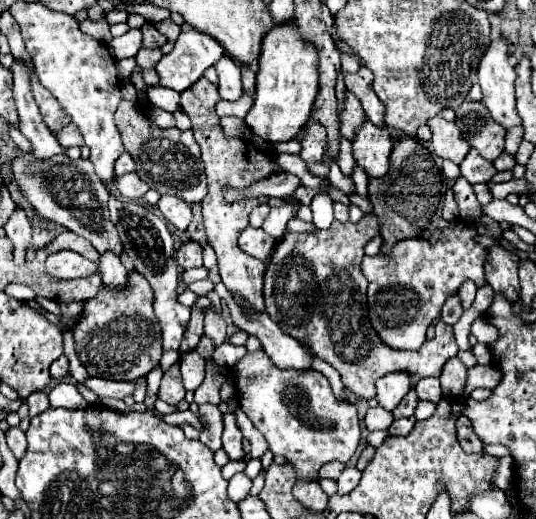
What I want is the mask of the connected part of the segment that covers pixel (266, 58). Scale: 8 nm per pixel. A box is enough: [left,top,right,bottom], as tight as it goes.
[246,23,318,143]

